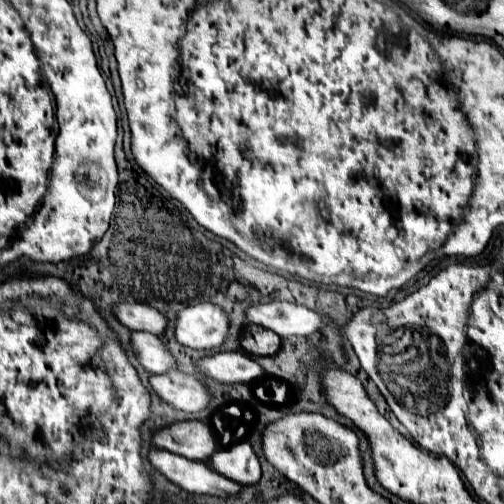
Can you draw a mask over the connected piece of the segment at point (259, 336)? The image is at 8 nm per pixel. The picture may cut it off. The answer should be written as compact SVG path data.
M245 325L239 337L241 349L247 355L275 355L281 347L281 337L257 325Z

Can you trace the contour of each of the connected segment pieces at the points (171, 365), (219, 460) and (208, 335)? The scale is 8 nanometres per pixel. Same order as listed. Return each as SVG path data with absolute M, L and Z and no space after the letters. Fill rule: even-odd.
M133 331L131 333L131 349L137 361L149 371L149 373L165 373L169 369L175 369L175 359L167 351L167 347L161 343L161 339L153 333Z
M247 441L235 443L231 447L219 447L215 455L207 459L207 465L239 485L253 485L261 479L261 465Z
M197 303L177 311L173 337L191 349L217 349L229 331L227 315L213 303Z

